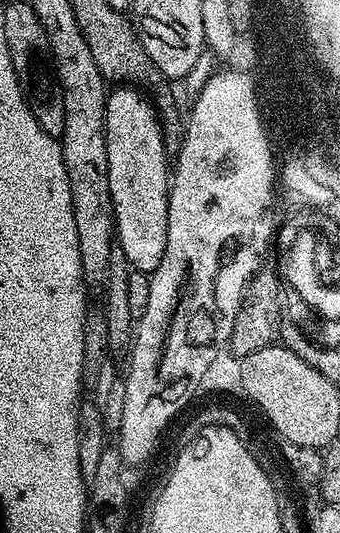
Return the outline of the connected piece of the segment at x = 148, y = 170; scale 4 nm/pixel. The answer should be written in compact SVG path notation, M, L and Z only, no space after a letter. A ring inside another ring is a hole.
M116 86L107 93L104 102L104 137L106 138L106 162L110 174L110 198L114 206L116 230L115 243L120 244L131 267L138 272L155 272L166 250L168 233L168 189L170 187L170 152L166 147L161 117L136 86Z

